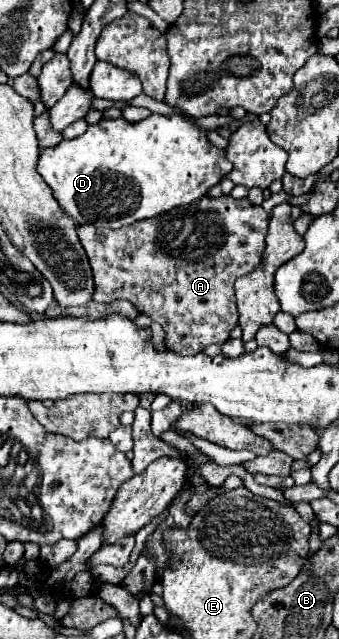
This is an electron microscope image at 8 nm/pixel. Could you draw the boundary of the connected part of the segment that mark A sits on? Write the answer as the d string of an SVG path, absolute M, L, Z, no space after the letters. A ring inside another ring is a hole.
M203 197L189 207L177 207L173 211L161 213L153 219L143 219L133 223L129 229L105 229L99 231L89 225L79 225L79 239L87 251L95 293L93 301L111 303L117 299L131 301L141 313L149 315L153 321L161 323L165 329L165 345L179 355L197 355L211 343L221 343L229 339L229 331L237 325L237 307L233 283L237 277L247 275L259 265L261 251L265 247L269 215L259 207L249 203L249 199L227 197Z

